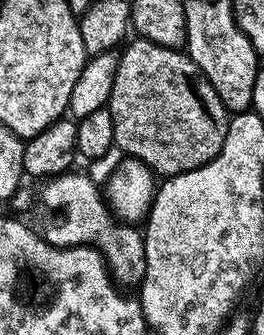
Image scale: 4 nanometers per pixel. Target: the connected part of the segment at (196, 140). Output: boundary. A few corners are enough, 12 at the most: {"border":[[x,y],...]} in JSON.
{"border":[[187,53],[119,55],[115,149],[160,176],[222,152],[230,111]]}

